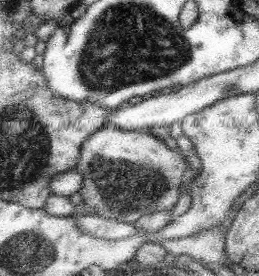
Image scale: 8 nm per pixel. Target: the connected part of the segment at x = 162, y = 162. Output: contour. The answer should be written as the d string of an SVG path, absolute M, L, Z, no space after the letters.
M103 127L96 130L90 136L86 137L86 140L80 145L80 152L76 164L74 164L74 169L82 175L82 183L80 184L78 194L82 201L88 206L91 206L96 215L102 218L114 219L120 222L134 222L137 218L142 215L150 214L156 211L168 211L177 202L179 189L178 187L183 186L187 191L187 184L189 184L190 179L194 179L198 174L198 170L192 170L189 164L186 162L185 158L180 155L179 149L171 150L160 140L160 138L152 135L151 133L145 133L144 131L128 131L128 130L117 130L116 128Z

